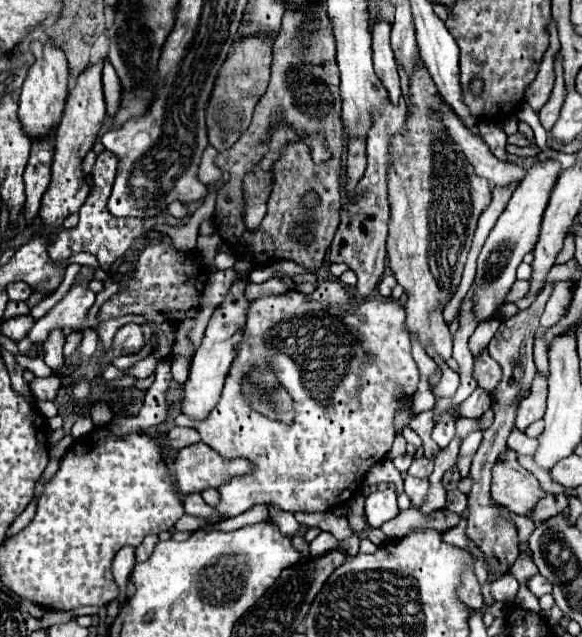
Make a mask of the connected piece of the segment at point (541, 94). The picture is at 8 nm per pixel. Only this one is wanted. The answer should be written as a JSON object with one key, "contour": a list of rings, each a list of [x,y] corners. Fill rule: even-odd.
{"contour":[[[551,21],[549,25],[549,35],[551,35],[551,45],[549,49],[545,51],[543,55],[543,61],[541,61],[541,67],[539,67],[539,75],[535,79],[535,83],[531,83],[531,87],[527,89],[527,95],[525,95],[525,101],[531,105],[531,109],[535,113],[541,111],[541,107],[547,103],[549,95],[551,95],[551,89],[553,89],[553,83],[555,83],[555,73],[553,73],[553,55],[561,49],[559,47],[559,39],[555,35],[555,23]]]}

